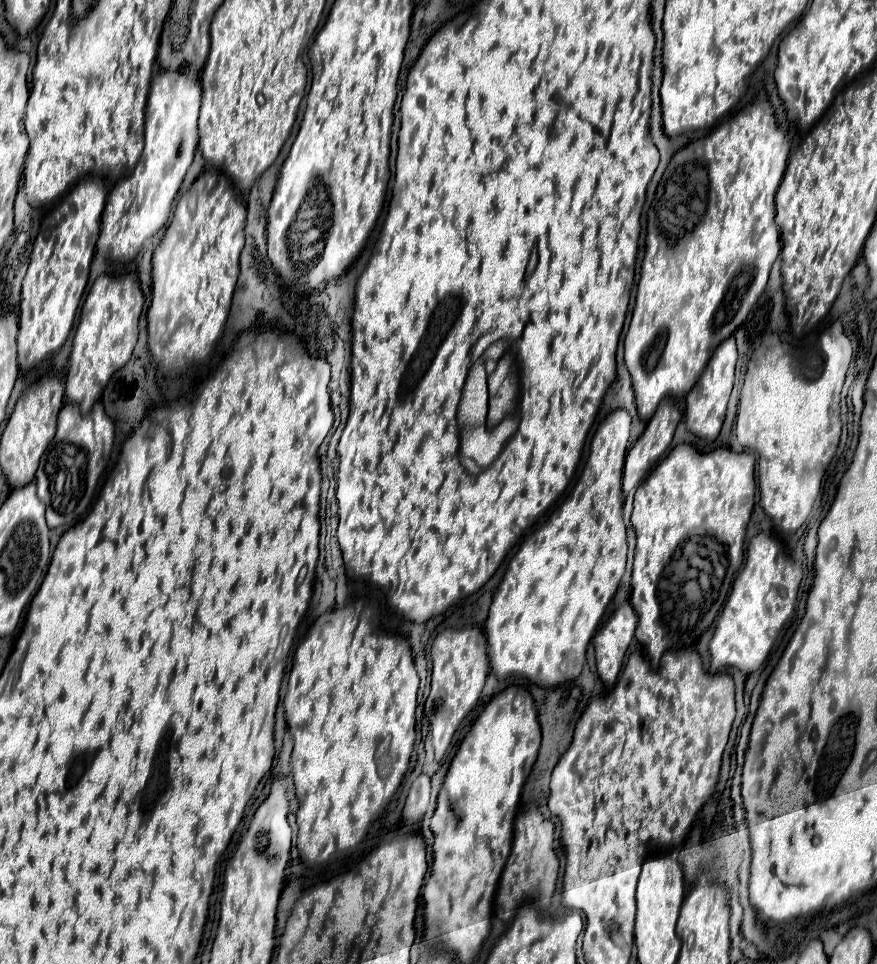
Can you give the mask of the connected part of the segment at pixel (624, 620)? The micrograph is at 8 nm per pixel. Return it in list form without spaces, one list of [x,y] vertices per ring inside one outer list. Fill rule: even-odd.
[[[627,602],[621,604],[595,634],[593,646],[597,658],[597,674],[603,680],[603,684],[609,686],[615,684],[617,674],[623,666],[625,652],[633,640],[635,626],[637,626],[637,614]]]

